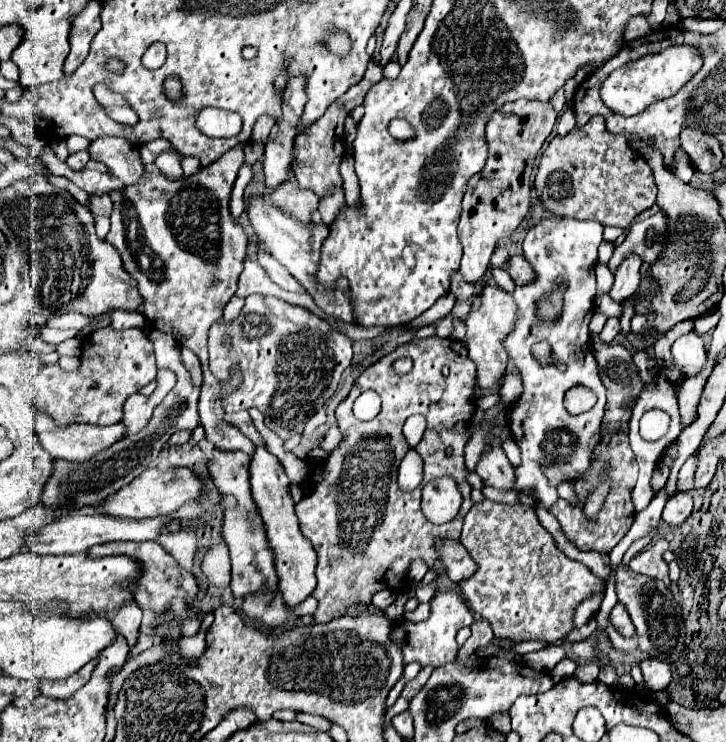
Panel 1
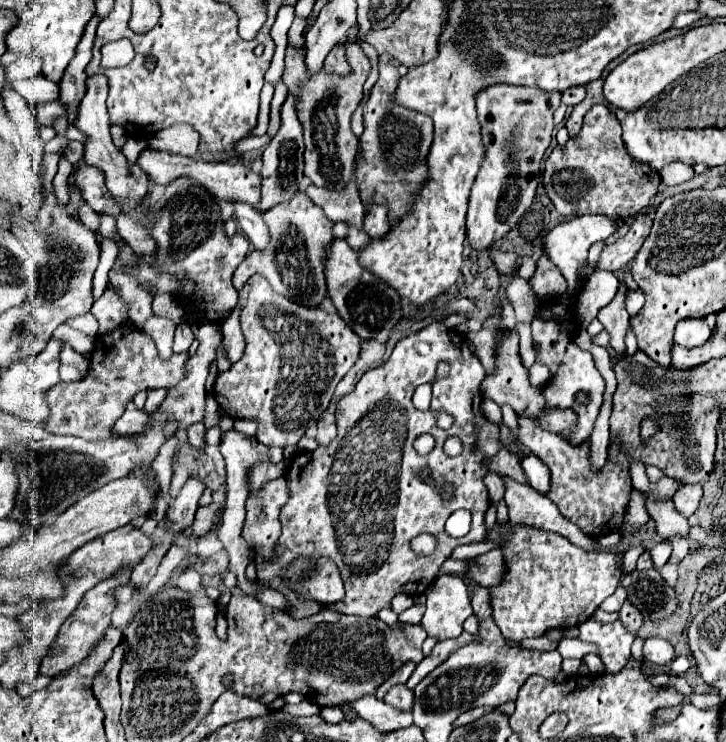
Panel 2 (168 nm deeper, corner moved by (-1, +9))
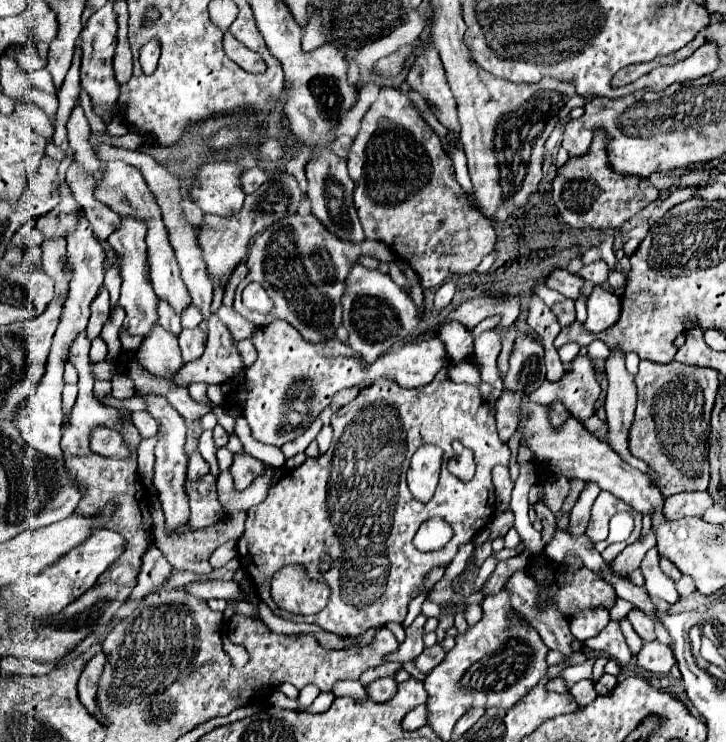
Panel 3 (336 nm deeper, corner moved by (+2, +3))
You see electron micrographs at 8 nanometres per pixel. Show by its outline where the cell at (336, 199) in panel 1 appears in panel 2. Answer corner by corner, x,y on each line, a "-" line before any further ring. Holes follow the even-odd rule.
349,224
347,228
349,228
349,234
347,234
345,240
349,242
351,248
359,251
359,246
363,246
363,242
367,242
367,236
363,236
363,230
359,230
359,228
353,226
353,224

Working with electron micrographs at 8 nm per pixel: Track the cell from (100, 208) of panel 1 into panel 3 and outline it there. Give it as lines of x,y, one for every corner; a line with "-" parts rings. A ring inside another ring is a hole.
188,306
188,310
182,312
182,326
184,328
198,328
200,322
202,322
202,314
196,306

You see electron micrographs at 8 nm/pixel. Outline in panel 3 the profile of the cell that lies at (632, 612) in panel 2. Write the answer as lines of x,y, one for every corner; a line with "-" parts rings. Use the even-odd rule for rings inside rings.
634,608
626,618
630,620
630,624
634,626
636,634
638,634
642,640
646,640
646,642
656,640
656,634
654,634
654,620
652,620
648,614
644,614
642,610

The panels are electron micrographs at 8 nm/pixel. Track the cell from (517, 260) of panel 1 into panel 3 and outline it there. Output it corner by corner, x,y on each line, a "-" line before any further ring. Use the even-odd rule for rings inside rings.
554,270
550,274
550,278
546,280
546,286
550,290
556,290
560,294
564,294
566,298
572,298
572,300
578,300
578,298
588,298
588,294
584,292
586,290
586,280
576,276
576,274
570,274
568,270

